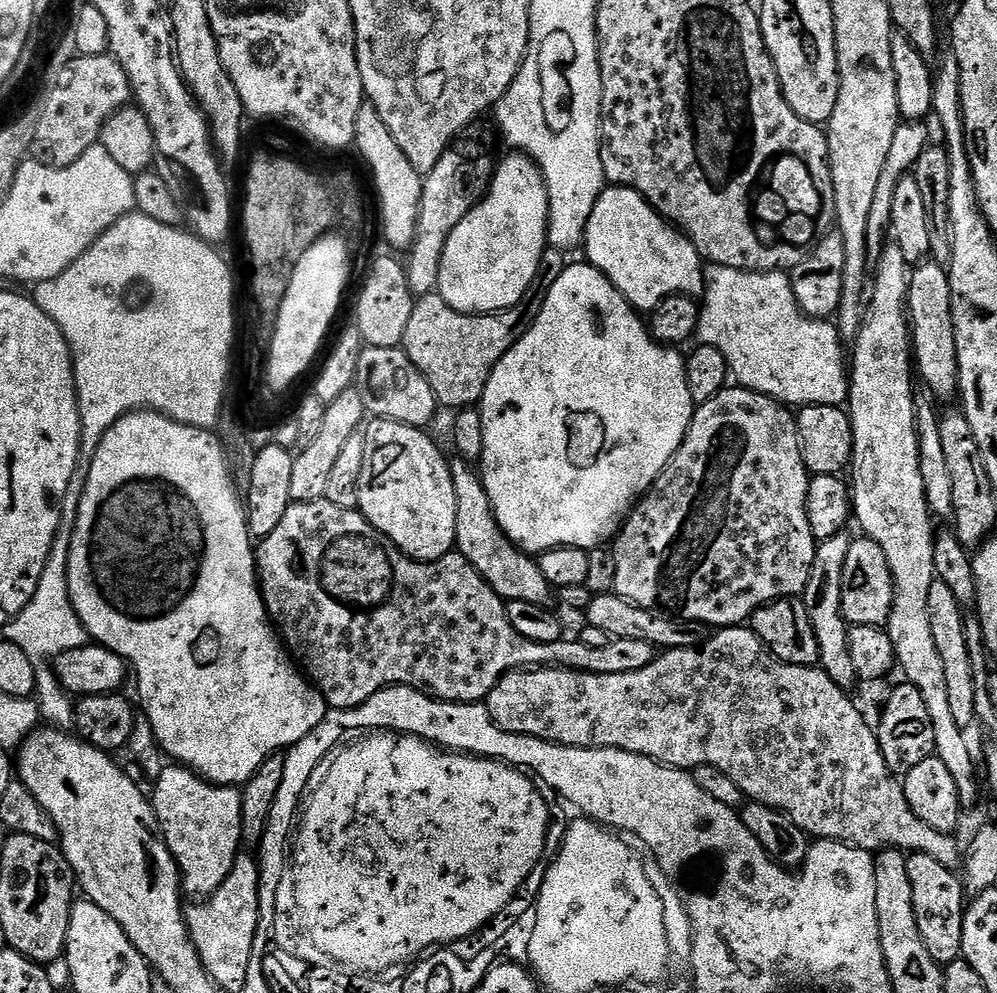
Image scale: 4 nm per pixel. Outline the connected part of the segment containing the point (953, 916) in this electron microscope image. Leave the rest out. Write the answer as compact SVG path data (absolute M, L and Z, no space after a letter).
M913 852L906 862L906 874L910 874L910 891L914 897L914 918L918 922L918 934L926 942L930 958L941 966L961 959L962 922L966 907L966 885L953 869L942 866L930 854Z

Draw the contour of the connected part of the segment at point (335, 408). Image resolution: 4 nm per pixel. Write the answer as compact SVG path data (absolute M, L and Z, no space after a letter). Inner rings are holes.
M355 387L347 388L332 404L327 405L326 418L322 418L322 430L318 430L318 438L307 441L295 453L296 461L290 482L290 498L294 504L305 504L324 499L326 486L336 459L342 449L346 447L350 434L361 431L362 425L365 423L364 416L366 417L366 409L362 394Z

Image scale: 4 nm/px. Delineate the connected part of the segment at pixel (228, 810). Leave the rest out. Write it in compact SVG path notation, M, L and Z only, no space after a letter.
M166 766L161 776L154 780L156 789L150 792L152 809L160 823L160 833L164 836L170 854L176 859L180 869L180 883L183 891L192 898L212 896L226 882L236 857L242 852L242 798L241 789L236 786L209 784L203 776L197 776L190 768L183 766Z

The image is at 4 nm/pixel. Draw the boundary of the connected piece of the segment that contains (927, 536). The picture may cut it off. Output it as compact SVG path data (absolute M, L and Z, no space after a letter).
M888 242L884 245L884 253L882 254L882 258L880 260L875 261L874 264L874 275L871 277L870 280L870 295L867 297L866 300L866 311L864 314L864 322L860 325L860 333L856 336L854 341L854 347L856 349L851 349L850 352L850 383L848 385L848 394L846 397L846 411L852 419L852 428L853 428L853 452L852 452L852 459L850 463L850 473L852 472L852 476L850 475L850 487L852 489L852 510L854 513L854 520L855 523L860 523L860 528L865 537L869 540L873 540L874 542L878 542L878 546L882 546L882 550L886 554L886 562L890 562L890 574L892 575L892 581L894 582L894 602L892 603L892 613L890 614L890 618L888 619L888 623L886 625L886 630L890 634L890 642L894 642L894 646L896 647L896 662L899 668L899 671L904 671L903 679L907 681L909 684L913 684L915 688L918 690L918 694L922 694L922 699L926 702L926 710L930 710L930 722L934 722L934 742L936 743L936 750L934 755L942 763L946 766L946 770L950 770L951 776L954 778L954 786L958 786L958 798L960 799L961 805L965 809L972 808L976 804L976 795L979 794L980 788L976 785L976 762L978 766L978 760L972 757L972 748L968 745L968 740L966 737L965 729L962 729L958 726L958 722L954 722L954 714L950 711L950 702L948 701L947 691L946 691L946 673L942 671L942 654L938 654L938 645L934 642L934 634L930 630L930 609L929 609L929 595L930 595L930 586L935 582L936 579L936 571L934 570L934 546L936 545L936 536L934 535L934 531L932 532L932 524L934 525L934 517L931 512L928 510L928 503L926 502L926 490L922 486L922 466L920 465L920 442L918 440L918 426L916 425L916 389L918 387L917 381L914 379L914 349L912 346L912 329L908 322L908 278L910 275L910 266L906 262L905 255L902 254L902 250L900 249L899 245L895 242Z

